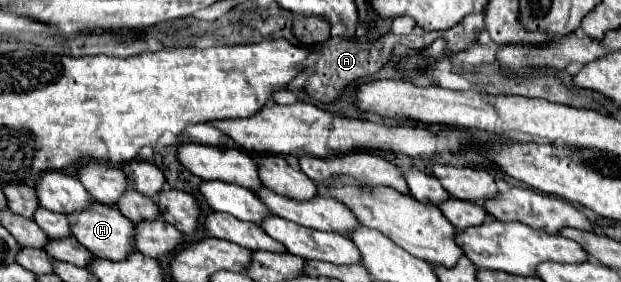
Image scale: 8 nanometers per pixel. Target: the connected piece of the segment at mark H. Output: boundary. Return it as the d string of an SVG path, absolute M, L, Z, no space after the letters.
M93 202L87 212L71 212L69 224L71 224L71 236L77 238L81 246L85 246L91 254L105 258L105 260L125 260L135 248L133 248L133 222L129 222L125 216L119 214L115 206L105 206L99 202Z

